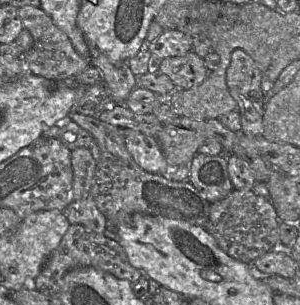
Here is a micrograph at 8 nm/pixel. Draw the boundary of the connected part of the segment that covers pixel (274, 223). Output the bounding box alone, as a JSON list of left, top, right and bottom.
[205,189,280,264]

